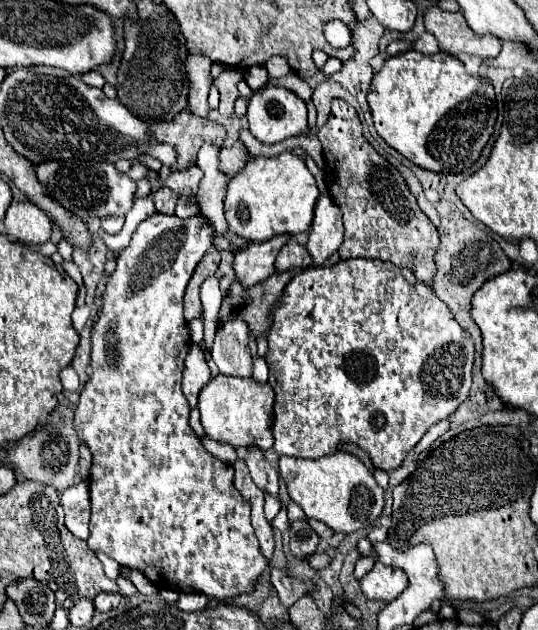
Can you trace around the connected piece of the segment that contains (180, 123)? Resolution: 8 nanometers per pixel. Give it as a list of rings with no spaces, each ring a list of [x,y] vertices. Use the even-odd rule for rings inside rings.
[[[182,110],[178,116],[174,116],[174,120],[160,120],[158,124],[152,124],[150,132],[158,142],[174,144],[180,170],[186,170],[196,160],[202,142],[210,140],[220,146],[226,134],[222,124],[194,116],[188,110]]]

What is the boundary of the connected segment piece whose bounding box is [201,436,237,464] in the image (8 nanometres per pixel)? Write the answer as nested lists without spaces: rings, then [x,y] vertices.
[[[207,436],[201,439],[202,446],[206,448],[206,452],[210,452],[212,456],[216,456],[218,460],[226,462],[226,464],[234,464],[237,459],[236,450],[230,444],[224,444],[208,438]]]

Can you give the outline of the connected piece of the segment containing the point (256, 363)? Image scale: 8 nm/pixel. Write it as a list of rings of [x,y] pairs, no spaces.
[[[258,356],[253,359],[252,364],[253,378],[260,382],[266,383],[268,381],[269,370],[264,358]]]

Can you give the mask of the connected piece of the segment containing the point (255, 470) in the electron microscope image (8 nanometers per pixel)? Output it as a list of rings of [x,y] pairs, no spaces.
[[[248,446],[246,450],[248,450],[248,454],[246,454],[244,462],[250,470],[254,484],[272,496],[278,496],[278,474],[272,468],[272,464],[266,460],[264,452],[258,446]]]

